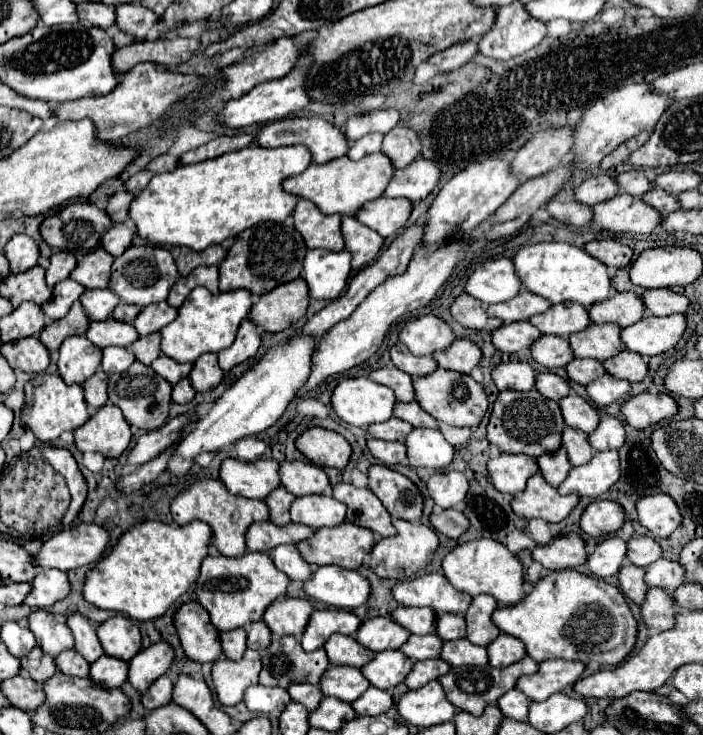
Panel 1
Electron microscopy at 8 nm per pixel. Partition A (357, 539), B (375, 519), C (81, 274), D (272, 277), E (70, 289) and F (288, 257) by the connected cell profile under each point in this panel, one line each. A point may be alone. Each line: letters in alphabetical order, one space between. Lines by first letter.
A
B
C
D F
E

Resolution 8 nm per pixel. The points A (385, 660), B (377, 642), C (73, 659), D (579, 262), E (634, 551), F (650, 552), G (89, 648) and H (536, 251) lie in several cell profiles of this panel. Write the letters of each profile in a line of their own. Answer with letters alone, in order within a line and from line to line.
A
B
C
D H
E F
G

